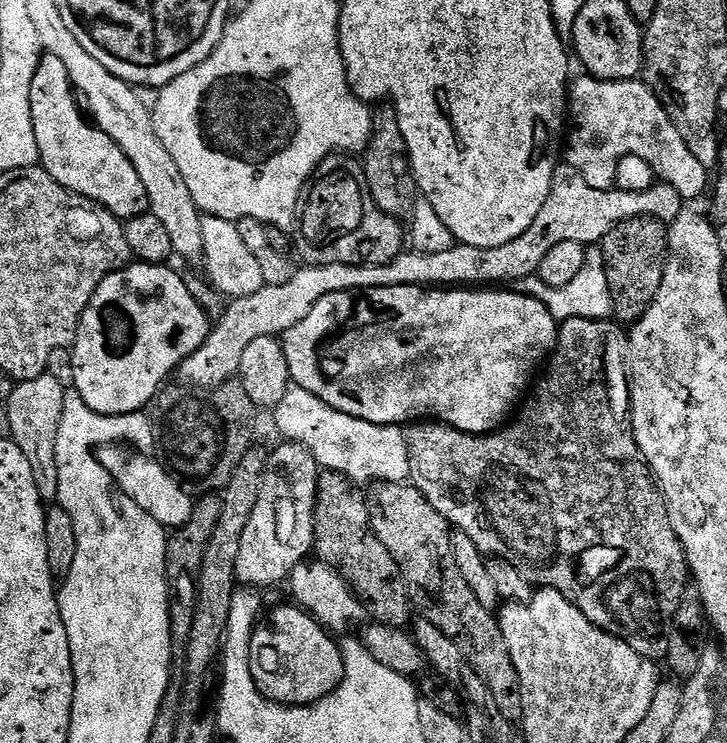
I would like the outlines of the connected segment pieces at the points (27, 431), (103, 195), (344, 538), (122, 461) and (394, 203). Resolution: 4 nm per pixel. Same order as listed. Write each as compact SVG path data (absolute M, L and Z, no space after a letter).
M45 374L36 379L19 381L12 389L11 396L5 401L7 418L10 420L11 440L25 455L33 473L34 486L38 489L40 500L50 504L58 496L57 438L62 420L62 402L65 385L53 374Z
M44 52L30 86L30 110L34 118L34 138L38 138L40 164L48 171L50 178L57 180L64 188L102 205L120 221L141 216L148 211L146 186L142 186L142 178L138 178L134 166L130 166L130 158L122 154L120 147L95 123L86 119L75 99L77 97L68 80L65 64L58 62L54 54Z
M321 471L316 491L314 538L318 560L340 573L375 623L395 628L404 628L409 623L410 589L401 578L394 558L390 558L390 550L386 550L372 533L365 493L348 477L337 472Z
M120 442L101 443L95 449L96 461L116 479L120 491L126 493L135 504L142 506L142 510L146 510L146 514L150 514L150 518L154 518L154 522L158 522L166 530L175 530L190 522L194 507L193 493L185 488L159 459L135 456L128 448L131 447Z
M380 106L375 109L372 136L368 140L367 148L362 152L362 167L366 190L372 195L377 206L386 214L397 218L411 217L416 207L418 189L416 179L412 177L412 163L408 160L406 142L398 126L395 108Z

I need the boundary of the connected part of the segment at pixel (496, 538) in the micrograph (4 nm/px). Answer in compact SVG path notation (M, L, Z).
M572 317L559 321L556 330L556 347L552 349L542 375L531 385L526 399L519 405L518 411L505 423L503 428L489 432L487 436L466 434L439 422L413 422L403 429L406 442L406 454L410 458L410 480L417 490L446 518L455 531L466 534L474 546L486 558L495 558L510 562L526 582L537 589L553 588L558 590L594 626L602 631L618 636L626 641L630 650L642 654L648 660L660 662L670 650L670 626L674 622L674 613L678 602L682 602L684 589L689 587L690 573L688 560L684 556L684 547L670 526L668 506L660 495L659 488L648 471L648 465L640 459L638 442L634 442L632 429L632 407L628 401L628 370L626 367L626 332L619 323L611 319L591 320L590 318Z

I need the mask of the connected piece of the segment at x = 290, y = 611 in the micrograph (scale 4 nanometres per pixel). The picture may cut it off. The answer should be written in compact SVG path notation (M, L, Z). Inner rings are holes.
M299 606L291 607L276 608L257 623L248 665L256 689L265 698L277 704L303 706L329 696L339 686L344 677L344 659L339 643L315 617Z

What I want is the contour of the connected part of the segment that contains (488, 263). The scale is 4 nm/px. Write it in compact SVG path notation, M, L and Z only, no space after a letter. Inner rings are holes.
M567 162L557 163L554 182L550 182L547 196L538 218L530 222L530 230L514 242L497 248L479 248L453 243L450 250L417 252L405 250L382 266L300 266L292 276L281 284L270 284L263 292L232 300L225 307L224 315L215 321L206 342L194 354L180 363L178 376L185 385L194 388L217 388L233 379L242 366L242 350L254 342L254 338L267 336L283 337L290 331L326 294L355 292L357 288L389 288L390 286L500 286L505 282L535 276L542 264L542 258L558 246L558 242L578 242L585 246L599 245L606 234L621 220L653 216L671 226L685 207L674 186L657 182L645 192L622 192L619 190L598 190L590 186Z

